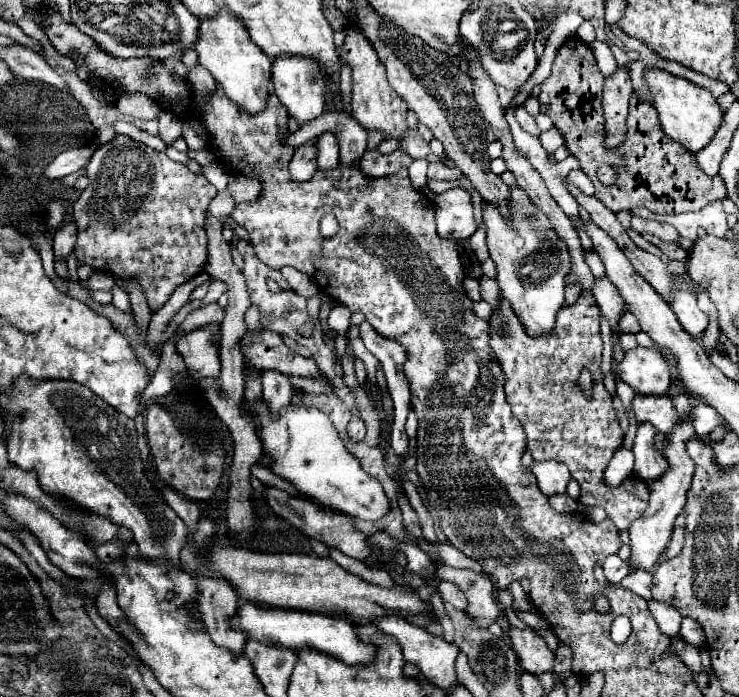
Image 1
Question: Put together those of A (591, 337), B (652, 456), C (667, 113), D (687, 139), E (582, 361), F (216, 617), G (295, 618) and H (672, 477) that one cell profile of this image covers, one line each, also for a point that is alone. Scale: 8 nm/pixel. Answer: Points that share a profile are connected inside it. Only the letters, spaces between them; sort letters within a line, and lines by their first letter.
A E
B
C D
F
G
H

